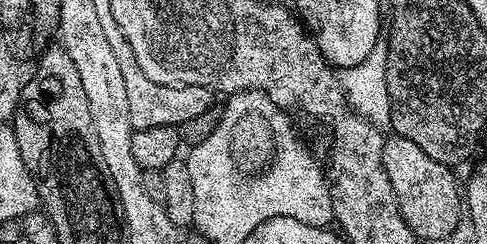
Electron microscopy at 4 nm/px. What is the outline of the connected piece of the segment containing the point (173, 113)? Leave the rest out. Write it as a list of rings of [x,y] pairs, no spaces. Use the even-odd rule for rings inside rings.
[[[114,27],[111,32],[115,58],[119,61],[119,70],[123,70],[123,82],[127,86],[127,106],[131,110],[131,126],[138,128],[168,128],[180,126],[187,118],[195,118],[198,114],[210,111],[214,107],[214,93],[203,86],[183,84],[174,86],[151,82],[143,70],[139,70],[139,62],[135,62],[135,50],[131,50],[131,42],[123,38],[123,30]]]

